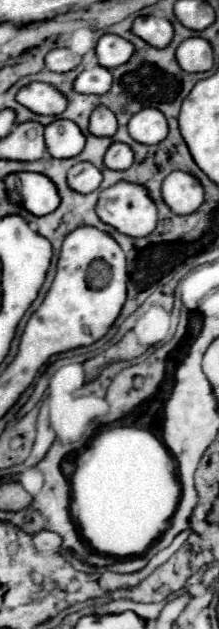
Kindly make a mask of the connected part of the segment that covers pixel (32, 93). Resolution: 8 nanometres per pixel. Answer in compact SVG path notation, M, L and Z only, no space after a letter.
M29 83L17 93L17 101L37 115L61 115L67 107L67 99L47 83Z

